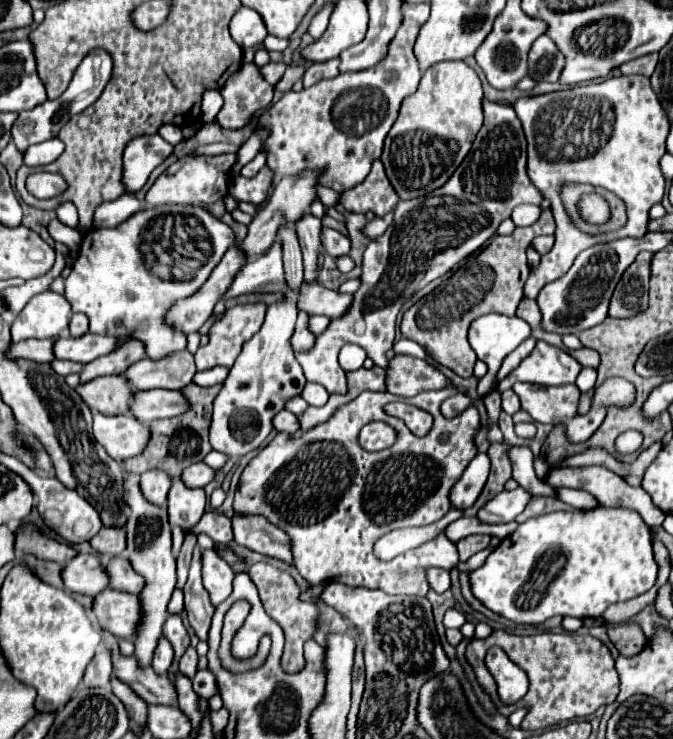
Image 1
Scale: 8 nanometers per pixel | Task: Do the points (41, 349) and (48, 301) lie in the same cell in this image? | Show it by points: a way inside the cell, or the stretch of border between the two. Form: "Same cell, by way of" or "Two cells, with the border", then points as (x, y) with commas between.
Two cells, with the border (12, 341), (17, 343), (28, 339), (54, 339)

